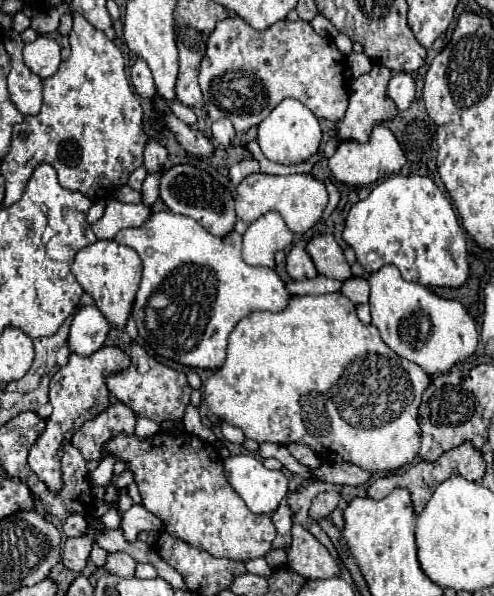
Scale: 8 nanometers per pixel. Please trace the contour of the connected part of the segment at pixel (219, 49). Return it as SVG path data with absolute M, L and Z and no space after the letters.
M242 18L218 22L200 66L204 108L212 120L228 116L238 132L258 126L284 98L296 98L318 118L340 122L348 108L344 78L346 58L332 40L318 36L304 20L280 20L268 30L254 30Z

